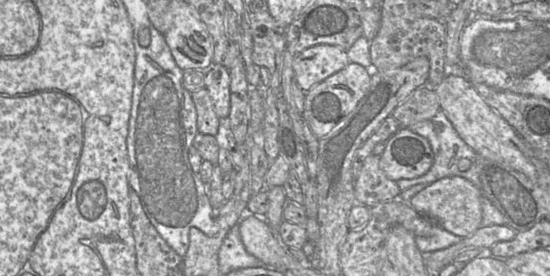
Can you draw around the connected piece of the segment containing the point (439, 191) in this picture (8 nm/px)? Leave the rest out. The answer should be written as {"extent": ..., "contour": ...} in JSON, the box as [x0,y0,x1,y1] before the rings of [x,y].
{"extent":[408,176,482,238],"contour":[[[448,176],[428,184],[424,189],[415,194],[408,203],[418,213],[461,238],[472,235],[480,228],[482,221],[480,191],[463,177]]]}

